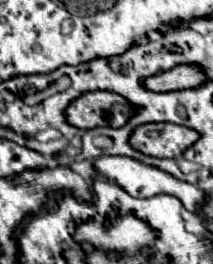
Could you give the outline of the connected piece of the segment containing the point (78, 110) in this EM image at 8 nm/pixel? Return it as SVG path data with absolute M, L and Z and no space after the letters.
M114 92L82 94L66 110L68 122L80 130L98 128L98 126L120 128L134 114L136 114L136 108L124 96L114 94Z

